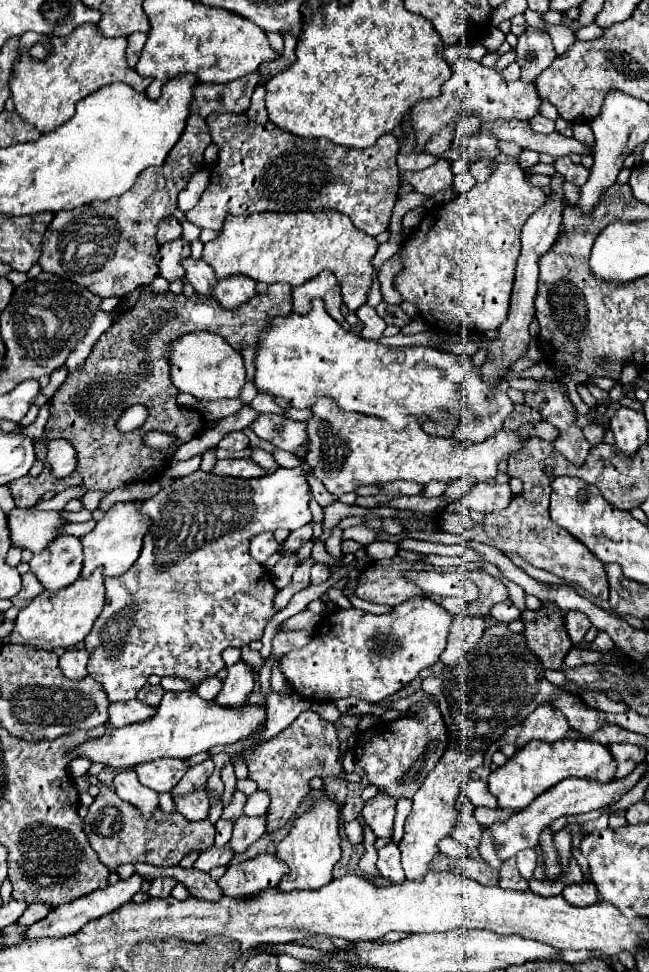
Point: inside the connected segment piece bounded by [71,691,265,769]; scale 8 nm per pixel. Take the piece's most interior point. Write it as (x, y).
(184, 725)

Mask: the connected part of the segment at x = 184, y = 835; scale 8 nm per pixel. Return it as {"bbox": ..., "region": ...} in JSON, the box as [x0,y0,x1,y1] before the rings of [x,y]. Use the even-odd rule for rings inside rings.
{"bbox":[83,777,215,873],"region":[[[95,777],[91,779],[91,783],[99,787],[99,795],[89,805],[89,813],[83,819],[85,835],[89,837],[91,847],[97,851],[101,863],[109,871],[115,873],[125,863],[133,863],[133,865],[149,863],[149,865],[157,865],[157,867],[177,865],[187,853],[205,851],[213,845],[215,829],[209,823],[209,819],[191,823],[181,813],[169,815],[159,809],[157,819],[153,819],[153,823],[145,823],[141,819],[141,815],[137,815],[137,811],[133,811],[133,807],[129,807],[129,803],[121,801],[113,789],[103,785]]]}

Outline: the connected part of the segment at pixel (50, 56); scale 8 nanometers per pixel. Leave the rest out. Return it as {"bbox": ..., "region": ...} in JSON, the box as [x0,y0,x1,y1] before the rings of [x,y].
{"bbox":[9,25,151,133],"region":[[[79,25],[67,37],[23,33],[19,59],[9,81],[15,111],[41,133],[51,133],[75,115],[77,101],[105,85],[125,81],[135,91],[143,93],[151,79],[137,75],[137,71],[127,65],[125,47],[125,37],[103,37],[95,25]]]}

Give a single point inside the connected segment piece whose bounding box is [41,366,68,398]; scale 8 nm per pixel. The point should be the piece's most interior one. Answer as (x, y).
(57, 378)

